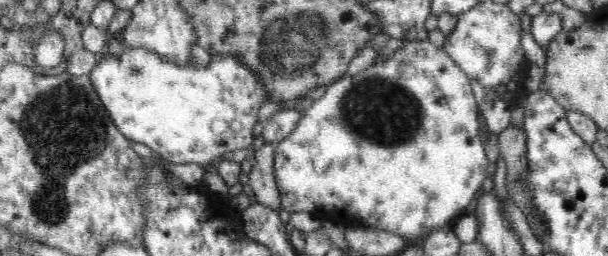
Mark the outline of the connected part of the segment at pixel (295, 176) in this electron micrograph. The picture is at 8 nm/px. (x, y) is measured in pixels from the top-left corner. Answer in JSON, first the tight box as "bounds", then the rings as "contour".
{"bounds":[274,40,491,239],"contour":[[[429,40],[403,41],[402,46],[389,55],[387,60],[374,63],[356,76],[344,76],[330,82],[326,92],[318,100],[314,100],[312,106],[303,110],[296,128],[277,144],[274,154],[275,178],[279,187],[281,206],[290,214],[305,212],[321,220],[326,220],[330,216],[328,212],[355,214],[367,228],[393,233],[404,239],[428,235],[428,232],[442,229],[446,224],[450,226],[463,216],[462,210],[466,210],[468,202],[472,202],[476,196],[480,184],[489,176],[488,166],[491,162],[485,155],[486,150],[480,139],[477,111],[478,104],[469,78],[443,48],[436,47]]]}

